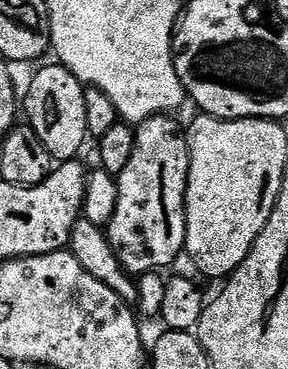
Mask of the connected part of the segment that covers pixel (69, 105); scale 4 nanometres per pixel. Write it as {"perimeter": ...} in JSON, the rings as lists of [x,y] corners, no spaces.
{"perimeter":[[[62,65],[55,67],[43,67],[31,79],[31,88],[25,95],[25,119],[32,129],[41,137],[41,145],[49,149],[52,160],[71,161],[76,158],[75,155],[83,147],[83,142],[88,142],[87,122],[85,121],[85,87],[79,82],[75,74]]]}

